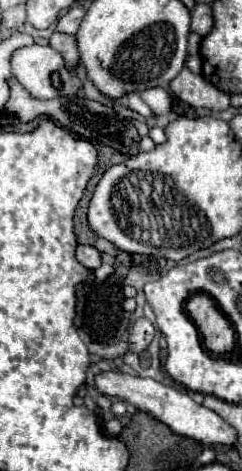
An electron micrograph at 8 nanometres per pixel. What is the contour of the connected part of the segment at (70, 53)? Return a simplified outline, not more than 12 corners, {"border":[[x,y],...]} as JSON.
{"border":[[55,31],[49,43],[71,63],[79,61],[75,35]]}

